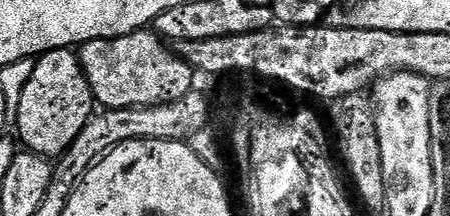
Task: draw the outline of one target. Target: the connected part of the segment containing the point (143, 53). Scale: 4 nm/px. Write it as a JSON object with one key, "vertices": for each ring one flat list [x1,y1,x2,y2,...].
{"vertices":[[152,30,123,34,110,40,92,40,80,45,81,69,102,109,154,108,182,100,194,91,195,69,176,56,172,47]]}

